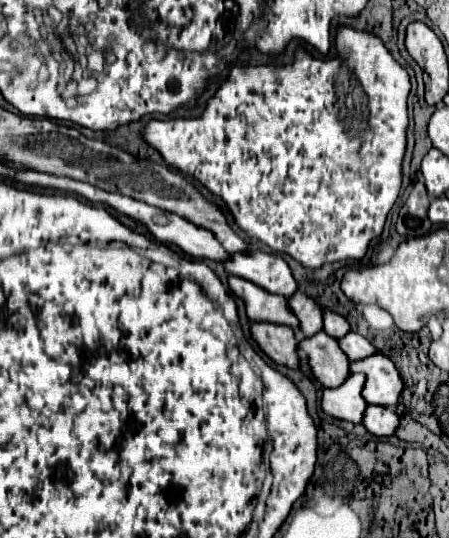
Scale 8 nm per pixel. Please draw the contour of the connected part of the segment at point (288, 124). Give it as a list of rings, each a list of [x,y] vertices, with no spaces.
[[[337,23],[335,44],[340,57],[332,59],[316,59],[312,57],[304,47],[296,49],[294,63],[290,65],[244,65],[236,64],[229,70],[228,78],[218,89],[218,93],[206,103],[206,109],[198,119],[150,119],[146,127],[140,131],[142,139],[158,149],[162,159],[176,167],[180,173],[190,175],[198,179],[212,195],[222,197],[226,207],[230,209],[234,223],[248,233],[248,237],[256,237],[262,243],[266,243],[270,249],[290,255],[294,261],[298,261],[304,267],[318,269],[324,263],[336,263],[344,259],[362,259],[372,243],[372,239],[380,237],[386,215],[392,209],[394,201],[398,199],[400,187],[402,187],[402,161],[406,151],[406,129],[408,129],[408,93],[410,93],[410,75],[408,71],[390,55],[390,51],[384,47],[382,39],[378,39],[374,33],[358,31],[350,25]]]

